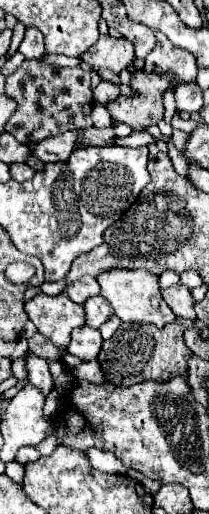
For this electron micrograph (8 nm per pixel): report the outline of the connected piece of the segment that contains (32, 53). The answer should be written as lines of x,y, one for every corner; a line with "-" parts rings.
27,28
25,32
25,40
19,46
19,52
29,60
29,58
37,58
41,60
45,56
45,40
43,34
35,28

